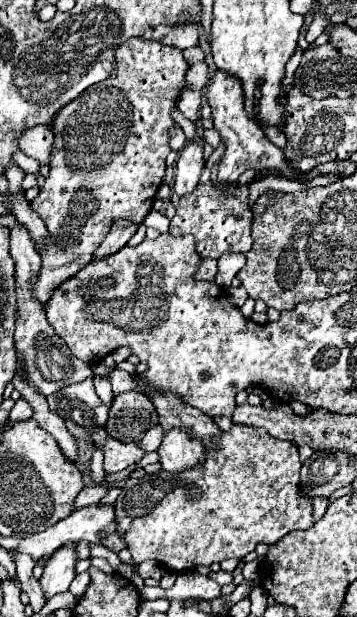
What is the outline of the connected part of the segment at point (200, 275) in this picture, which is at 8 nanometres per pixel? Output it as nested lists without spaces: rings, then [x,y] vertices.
[[[202,258],[198,270],[196,270],[196,278],[198,280],[214,280],[216,276],[216,260],[214,258]]]

